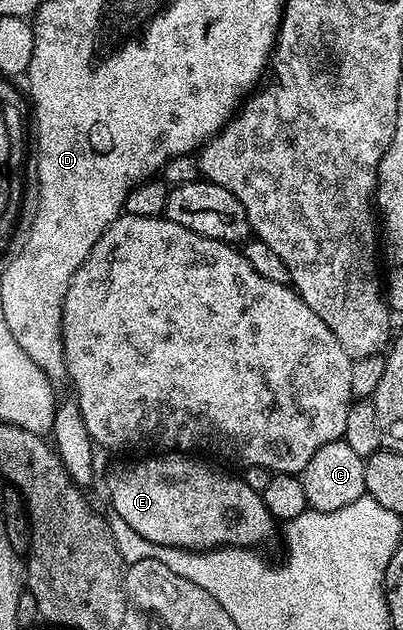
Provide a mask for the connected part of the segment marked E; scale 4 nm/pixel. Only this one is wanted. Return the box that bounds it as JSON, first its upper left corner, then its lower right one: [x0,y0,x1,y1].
[107,451,277,551]

